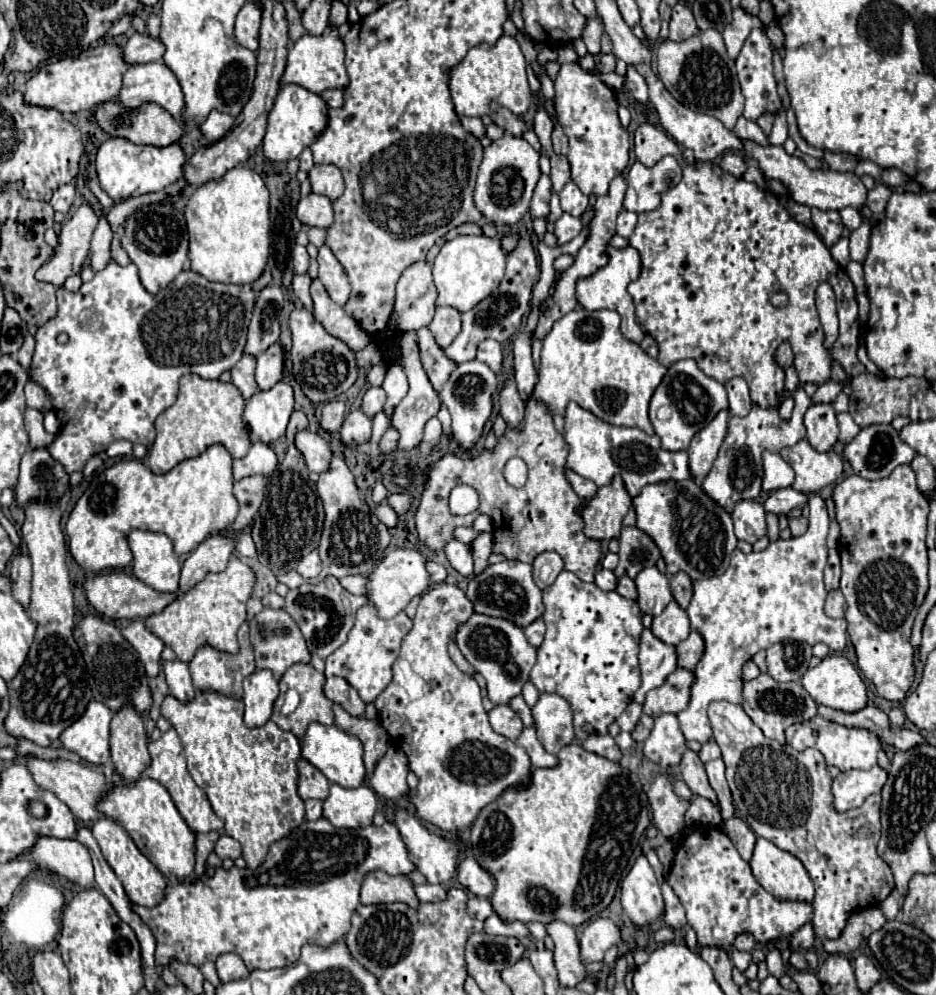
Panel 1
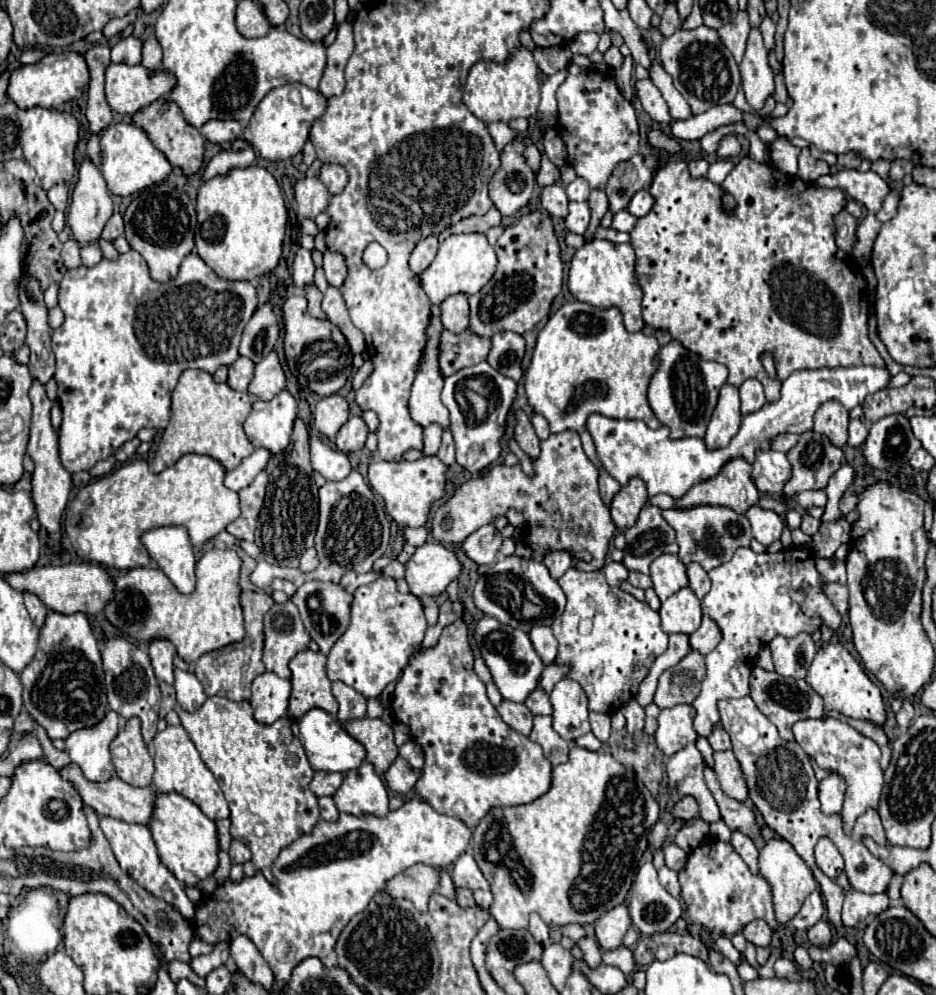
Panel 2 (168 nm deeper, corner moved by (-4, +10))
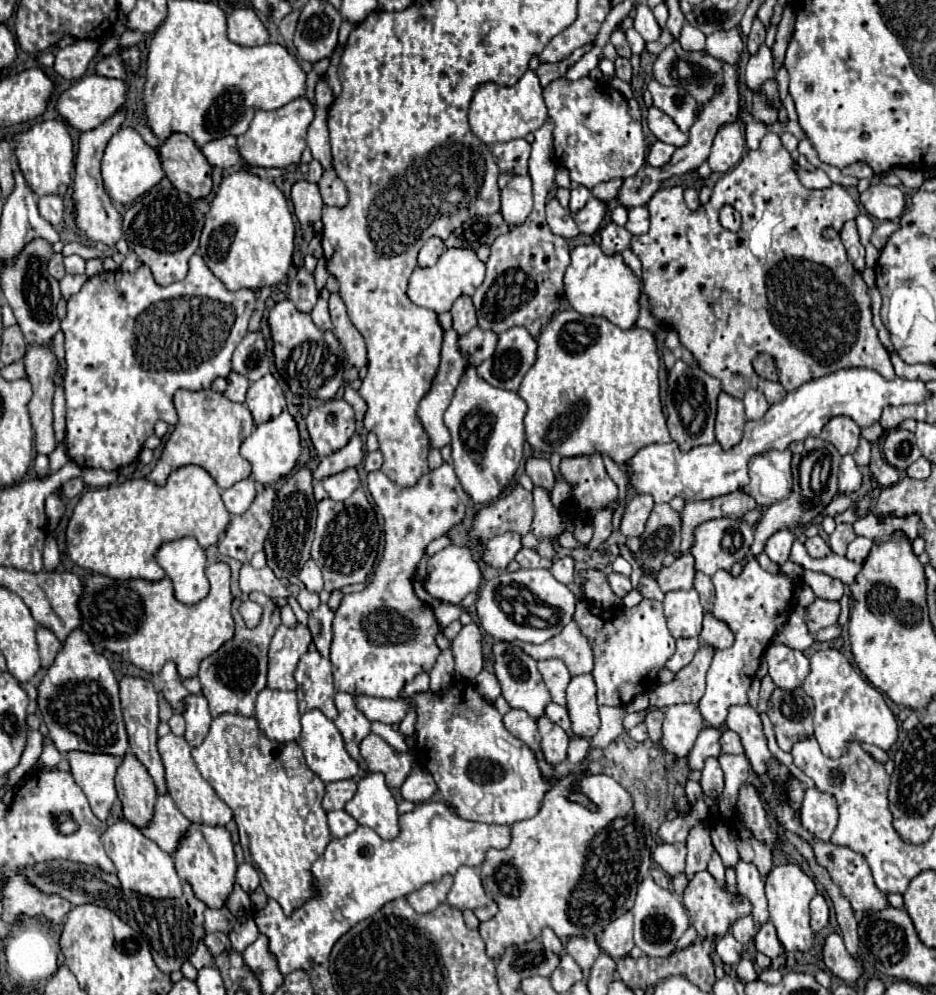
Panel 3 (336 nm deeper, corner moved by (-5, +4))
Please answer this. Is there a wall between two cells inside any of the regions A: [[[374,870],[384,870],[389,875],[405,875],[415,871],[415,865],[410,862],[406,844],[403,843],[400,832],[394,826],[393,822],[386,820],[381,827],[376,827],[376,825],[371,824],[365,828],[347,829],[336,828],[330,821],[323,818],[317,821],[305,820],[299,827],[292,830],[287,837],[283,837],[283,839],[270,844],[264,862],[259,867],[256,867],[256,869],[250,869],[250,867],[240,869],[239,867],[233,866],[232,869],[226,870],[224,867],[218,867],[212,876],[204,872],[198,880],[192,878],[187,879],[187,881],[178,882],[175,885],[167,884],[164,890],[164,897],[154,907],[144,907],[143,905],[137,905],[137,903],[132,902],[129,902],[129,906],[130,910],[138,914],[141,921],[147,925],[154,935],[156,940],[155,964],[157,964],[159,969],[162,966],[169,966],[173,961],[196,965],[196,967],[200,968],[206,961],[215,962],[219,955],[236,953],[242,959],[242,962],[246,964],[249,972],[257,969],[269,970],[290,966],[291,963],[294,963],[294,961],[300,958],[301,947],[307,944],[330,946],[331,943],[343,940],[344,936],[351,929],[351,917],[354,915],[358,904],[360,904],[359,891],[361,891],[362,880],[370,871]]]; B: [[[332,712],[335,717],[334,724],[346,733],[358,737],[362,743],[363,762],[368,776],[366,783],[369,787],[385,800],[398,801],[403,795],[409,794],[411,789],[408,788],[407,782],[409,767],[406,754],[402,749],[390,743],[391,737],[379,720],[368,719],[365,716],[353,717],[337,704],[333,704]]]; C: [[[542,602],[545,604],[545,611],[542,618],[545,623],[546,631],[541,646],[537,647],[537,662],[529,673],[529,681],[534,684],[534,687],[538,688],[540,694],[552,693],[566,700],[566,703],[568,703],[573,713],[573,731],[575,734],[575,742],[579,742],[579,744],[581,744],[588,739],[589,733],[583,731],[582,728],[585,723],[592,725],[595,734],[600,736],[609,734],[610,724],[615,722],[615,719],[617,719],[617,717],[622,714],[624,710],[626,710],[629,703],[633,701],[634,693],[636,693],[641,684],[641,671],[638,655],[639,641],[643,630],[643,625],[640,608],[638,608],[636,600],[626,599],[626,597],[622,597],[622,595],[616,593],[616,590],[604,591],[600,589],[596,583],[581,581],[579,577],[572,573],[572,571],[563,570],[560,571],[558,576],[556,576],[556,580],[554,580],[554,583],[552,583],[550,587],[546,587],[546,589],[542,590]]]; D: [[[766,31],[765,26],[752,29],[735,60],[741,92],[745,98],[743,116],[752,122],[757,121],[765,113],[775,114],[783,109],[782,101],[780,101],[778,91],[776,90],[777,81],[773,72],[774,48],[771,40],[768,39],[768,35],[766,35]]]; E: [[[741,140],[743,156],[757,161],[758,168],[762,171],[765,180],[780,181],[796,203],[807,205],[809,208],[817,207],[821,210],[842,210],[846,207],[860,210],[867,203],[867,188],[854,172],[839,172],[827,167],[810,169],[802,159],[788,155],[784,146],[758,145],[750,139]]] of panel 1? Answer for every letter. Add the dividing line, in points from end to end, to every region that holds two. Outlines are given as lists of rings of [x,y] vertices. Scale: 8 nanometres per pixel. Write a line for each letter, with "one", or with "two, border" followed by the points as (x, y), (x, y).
A: one
B: two, border (390, 743), (375, 763), (368, 777)
C: one
D: one
E: one

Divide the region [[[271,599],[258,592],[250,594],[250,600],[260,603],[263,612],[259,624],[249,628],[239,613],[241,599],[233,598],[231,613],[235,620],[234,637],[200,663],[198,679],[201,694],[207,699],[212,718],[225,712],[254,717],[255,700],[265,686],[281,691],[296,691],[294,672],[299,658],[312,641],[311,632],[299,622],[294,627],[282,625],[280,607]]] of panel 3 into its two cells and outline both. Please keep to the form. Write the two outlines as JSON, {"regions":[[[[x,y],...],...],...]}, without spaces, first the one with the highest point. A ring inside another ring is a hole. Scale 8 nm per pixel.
{"regions":[[[[253,592],[250,600],[260,603],[263,607],[261,620],[253,628],[247,627],[239,613],[241,599],[233,598],[231,613],[235,620],[234,637],[232,637],[216,653],[209,655],[200,663],[198,679],[202,693],[207,699],[208,709],[212,718],[221,713],[239,713],[247,717],[255,715],[255,700],[262,691],[268,677],[268,649],[276,627],[282,624],[280,607],[264,594]]],[[[302,623],[294,627],[278,625],[268,649],[266,687],[281,691],[296,691],[294,672],[312,641],[311,632]]]]}

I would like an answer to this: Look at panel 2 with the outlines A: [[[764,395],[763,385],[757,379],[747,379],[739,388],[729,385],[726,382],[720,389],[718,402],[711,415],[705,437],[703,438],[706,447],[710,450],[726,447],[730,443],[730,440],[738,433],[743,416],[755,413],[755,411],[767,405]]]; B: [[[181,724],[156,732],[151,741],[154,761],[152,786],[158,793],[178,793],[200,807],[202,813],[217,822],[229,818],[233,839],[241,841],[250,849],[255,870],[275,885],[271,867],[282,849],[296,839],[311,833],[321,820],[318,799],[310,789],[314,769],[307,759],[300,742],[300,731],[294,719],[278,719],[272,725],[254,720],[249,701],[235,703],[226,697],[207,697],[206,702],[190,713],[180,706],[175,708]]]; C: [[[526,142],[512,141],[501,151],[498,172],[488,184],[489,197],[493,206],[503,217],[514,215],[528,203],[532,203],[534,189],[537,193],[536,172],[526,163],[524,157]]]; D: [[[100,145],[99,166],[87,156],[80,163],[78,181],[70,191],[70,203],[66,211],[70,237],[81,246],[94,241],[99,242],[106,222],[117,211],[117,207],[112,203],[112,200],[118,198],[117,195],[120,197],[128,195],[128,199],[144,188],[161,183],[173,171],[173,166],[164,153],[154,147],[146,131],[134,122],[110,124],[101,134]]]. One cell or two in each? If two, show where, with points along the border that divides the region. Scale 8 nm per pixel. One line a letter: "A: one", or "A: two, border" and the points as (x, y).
A: two, border (739, 388), (738, 395), (742, 416)
B: two, border (181, 724), (203, 764), (217, 782), (227, 802), (229, 817)
C: one
D: two, border (99, 166), (99, 172), (105, 181), (108, 191), (114, 198)

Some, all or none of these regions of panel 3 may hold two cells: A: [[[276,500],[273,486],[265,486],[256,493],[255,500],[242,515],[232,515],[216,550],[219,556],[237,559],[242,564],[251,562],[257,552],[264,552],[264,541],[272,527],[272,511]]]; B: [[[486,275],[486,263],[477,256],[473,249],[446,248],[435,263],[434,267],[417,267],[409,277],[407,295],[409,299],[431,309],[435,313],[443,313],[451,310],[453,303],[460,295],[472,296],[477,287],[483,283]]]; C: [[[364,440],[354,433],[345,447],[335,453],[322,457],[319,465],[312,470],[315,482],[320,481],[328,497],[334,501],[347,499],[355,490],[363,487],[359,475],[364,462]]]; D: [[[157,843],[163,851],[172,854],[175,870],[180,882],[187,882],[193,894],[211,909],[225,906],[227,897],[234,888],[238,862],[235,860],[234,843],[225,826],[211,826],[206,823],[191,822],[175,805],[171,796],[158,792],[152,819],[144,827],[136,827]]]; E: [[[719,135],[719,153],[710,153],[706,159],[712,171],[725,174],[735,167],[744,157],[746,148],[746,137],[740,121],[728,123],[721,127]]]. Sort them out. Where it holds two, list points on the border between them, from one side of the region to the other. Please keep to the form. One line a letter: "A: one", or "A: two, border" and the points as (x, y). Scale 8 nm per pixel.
A: one
B: one
C: two, border (359, 469), (351, 466), (324, 476), (319, 480)
D: two, border (192, 822), (182, 833), (174, 851), (171, 853)
E: one

